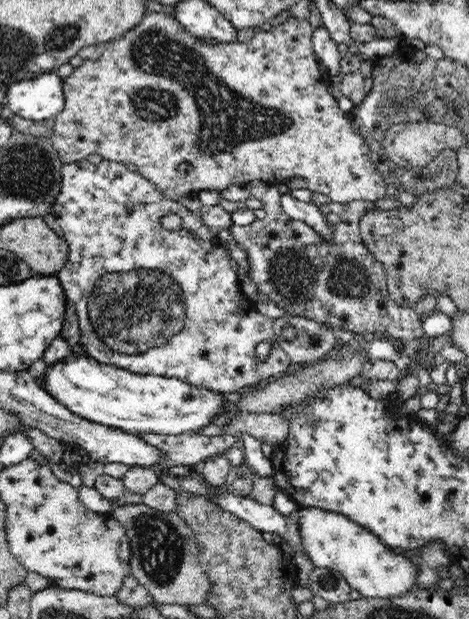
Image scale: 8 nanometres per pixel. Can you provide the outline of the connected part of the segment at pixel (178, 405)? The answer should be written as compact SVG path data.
M71 353L65 359L53 362L49 367L39 366L43 374L43 389L51 394L71 413L109 427L136 434L179 435L197 433L201 427L209 425L213 417L225 411L225 399L219 391L205 387L195 387L184 380L161 375L139 375L119 367L106 366L86 353Z

